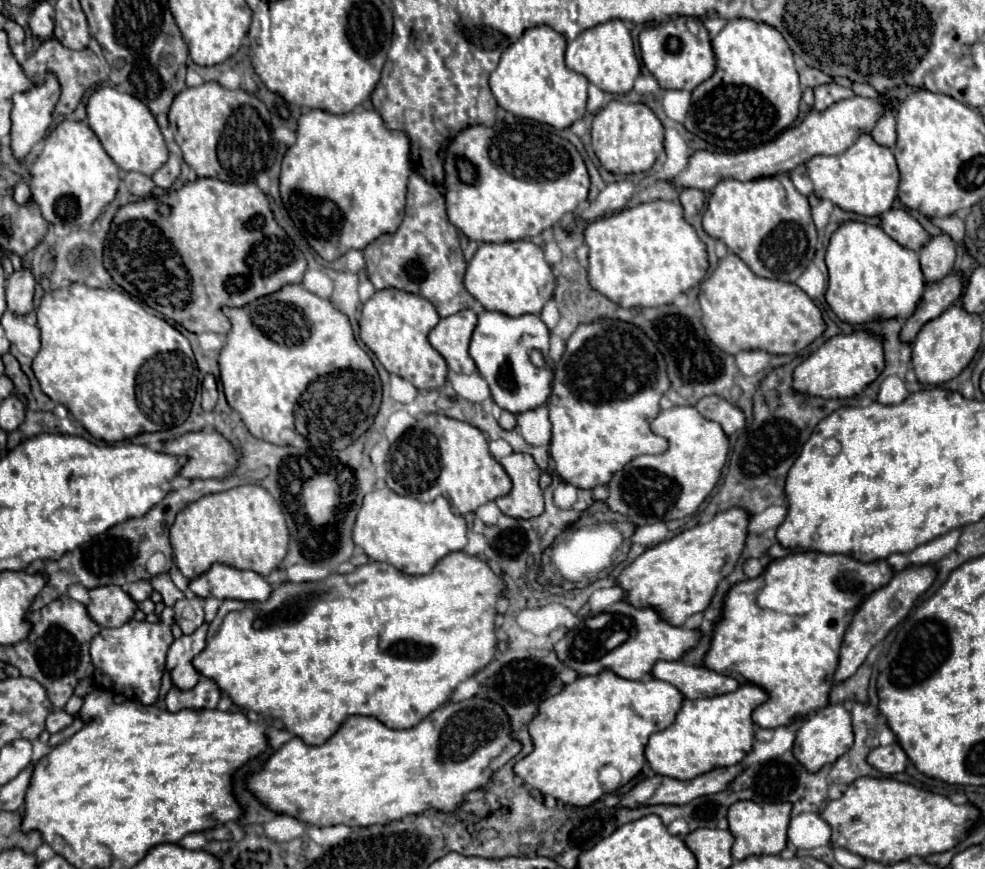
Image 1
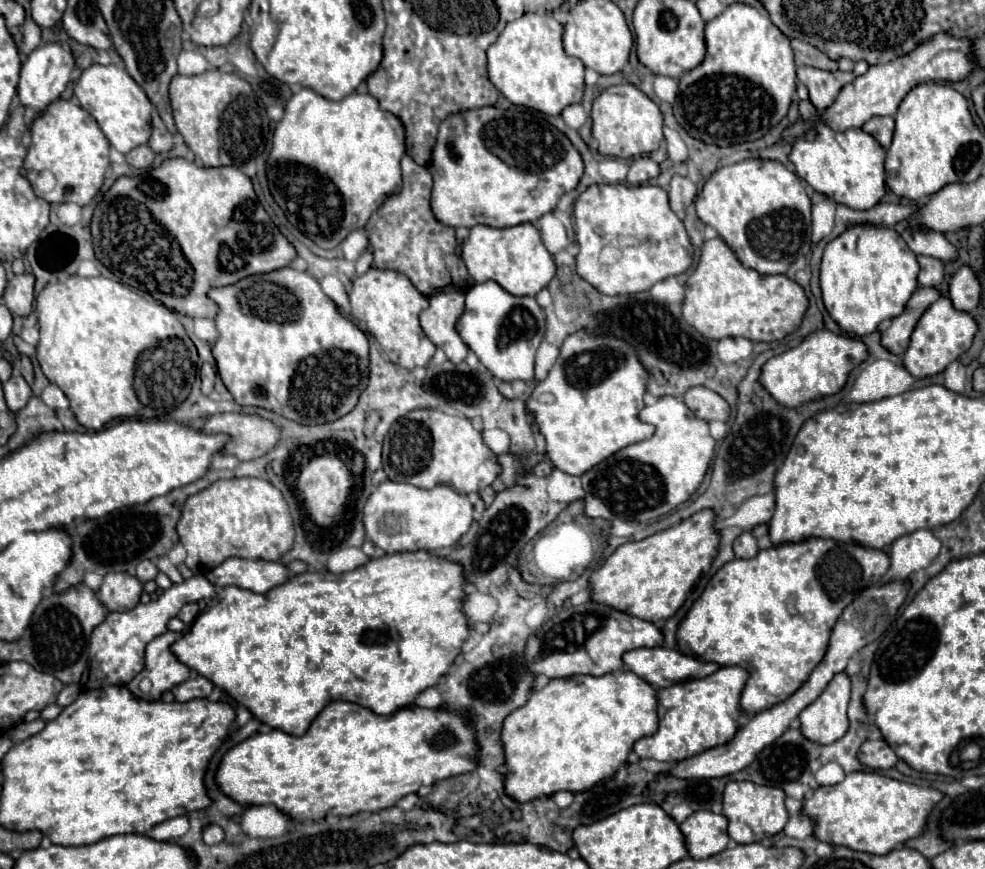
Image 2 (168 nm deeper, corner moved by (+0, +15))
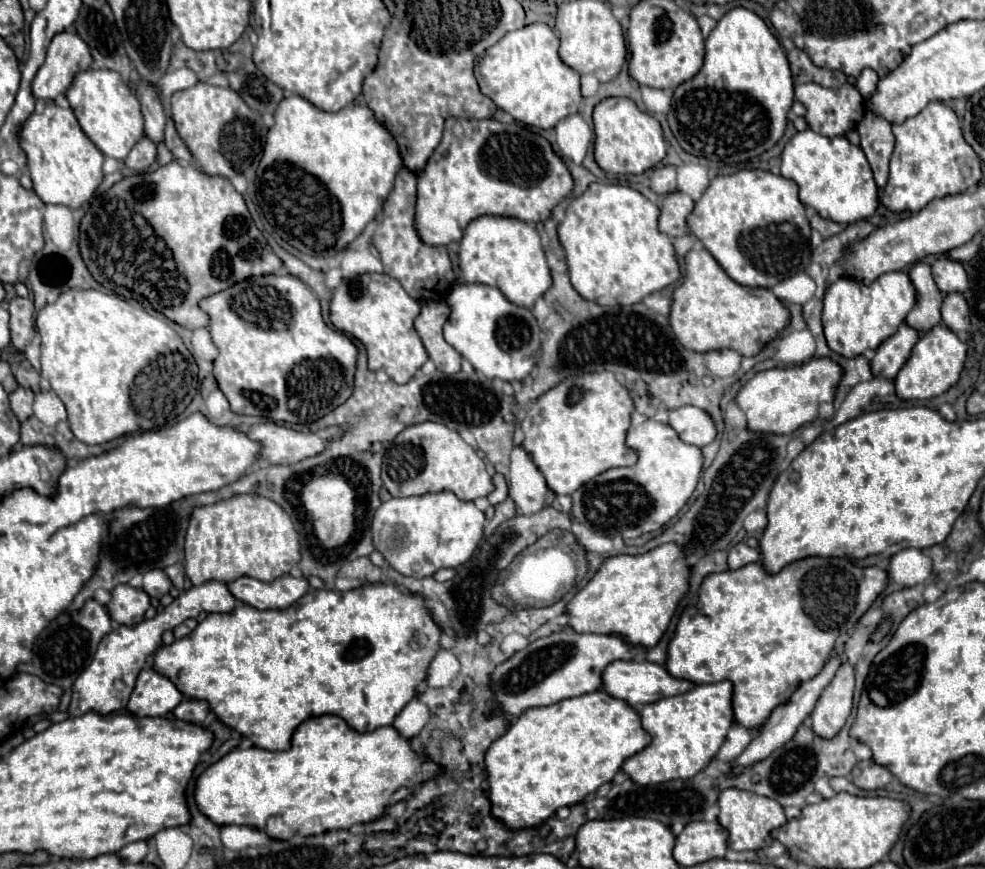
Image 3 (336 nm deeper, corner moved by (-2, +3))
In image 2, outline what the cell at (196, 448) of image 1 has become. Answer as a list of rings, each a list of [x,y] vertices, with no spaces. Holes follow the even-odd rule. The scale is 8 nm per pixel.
[[[220,413],[220,415],[212,415],[206,419],[204,433],[228,433],[232,439],[228,441],[224,453],[238,457],[240,461],[248,461],[248,459],[256,459],[262,457],[264,453],[270,453],[276,443],[280,441],[280,427],[274,425],[272,421],[260,417],[260,415],[246,415],[246,413]]]

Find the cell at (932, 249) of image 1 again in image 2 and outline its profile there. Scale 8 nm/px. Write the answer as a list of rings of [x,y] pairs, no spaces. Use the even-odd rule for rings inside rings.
[[[920,255],[918,263],[920,263],[918,285],[922,285],[922,287],[936,287],[938,289],[942,279],[944,279],[944,265],[938,259],[926,257],[926,255]]]

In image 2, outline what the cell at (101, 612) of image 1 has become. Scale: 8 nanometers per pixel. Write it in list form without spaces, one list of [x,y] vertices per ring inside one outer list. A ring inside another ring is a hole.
[[[108,573],[100,587],[100,601],[108,611],[128,611],[140,603],[142,585],[128,573]]]

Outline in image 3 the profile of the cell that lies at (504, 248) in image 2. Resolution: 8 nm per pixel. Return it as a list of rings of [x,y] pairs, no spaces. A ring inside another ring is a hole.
[[[492,215],[474,219],[464,231],[458,255],[466,283],[496,287],[514,305],[532,307],[536,299],[540,299],[552,287],[552,275],[540,243],[540,235],[532,225],[520,219]]]

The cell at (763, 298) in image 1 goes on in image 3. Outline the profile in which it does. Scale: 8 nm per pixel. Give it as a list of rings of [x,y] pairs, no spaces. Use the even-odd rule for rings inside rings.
[[[706,249],[686,255],[686,279],[674,291],[670,311],[670,325],[686,349],[698,353],[734,349],[744,357],[758,355],[788,323],[788,307],[770,289],[752,289],[736,283]]]

